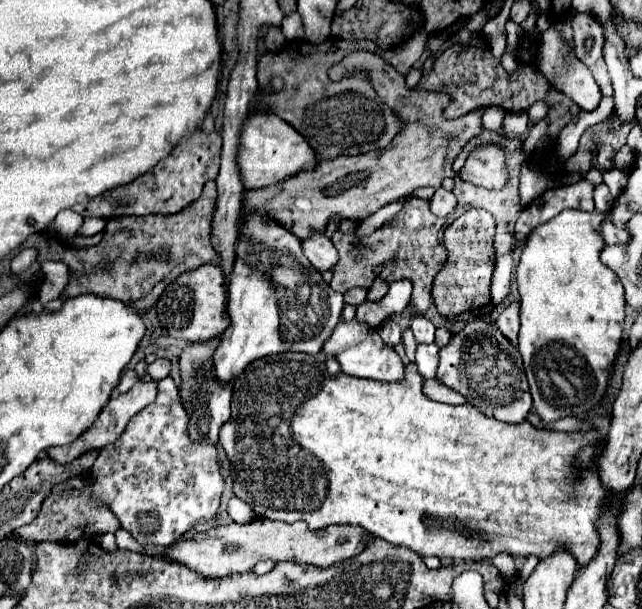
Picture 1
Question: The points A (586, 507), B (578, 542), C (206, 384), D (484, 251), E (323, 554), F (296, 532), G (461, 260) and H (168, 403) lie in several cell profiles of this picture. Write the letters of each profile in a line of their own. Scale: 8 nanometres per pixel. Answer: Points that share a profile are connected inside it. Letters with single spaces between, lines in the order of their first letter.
A B
C
D G
E F
H

